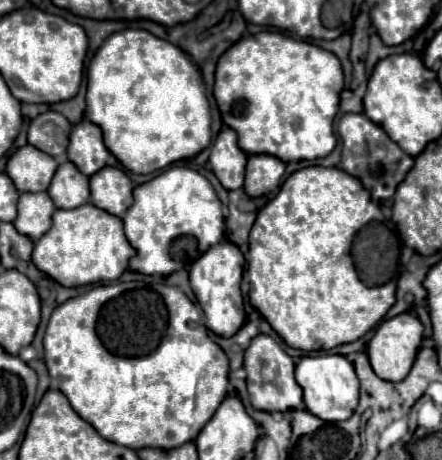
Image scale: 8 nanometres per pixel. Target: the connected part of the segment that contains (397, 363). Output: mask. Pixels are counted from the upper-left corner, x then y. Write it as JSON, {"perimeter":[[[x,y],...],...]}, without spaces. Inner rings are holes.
{"perimeter":[[[401,313],[393,319],[383,321],[377,327],[377,331],[375,331],[375,335],[373,335],[373,339],[369,341],[369,347],[367,347],[369,363],[375,371],[375,375],[385,379],[385,381],[403,381],[413,367],[421,339],[423,339],[423,325],[413,313]]]}

